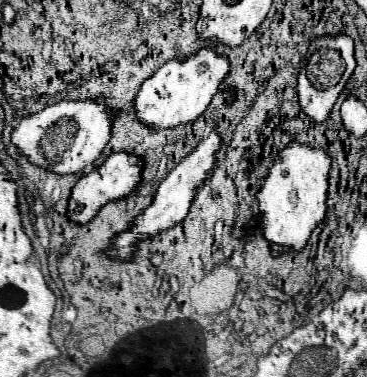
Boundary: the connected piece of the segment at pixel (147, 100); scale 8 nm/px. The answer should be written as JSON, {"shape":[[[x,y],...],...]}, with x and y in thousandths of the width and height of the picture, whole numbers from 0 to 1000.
{"shape":[[[559,122],[531,143],[515,143],[504,159],[460,159],[433,180],[411,207],[401,207],[368,260],[373,313],[406,340],[471,340],[488,329],[515,329],[542,313],[580,255],[597,239],[597,223],[619,207],[629,186],[624,154],[591,143],[580,127]]]}

